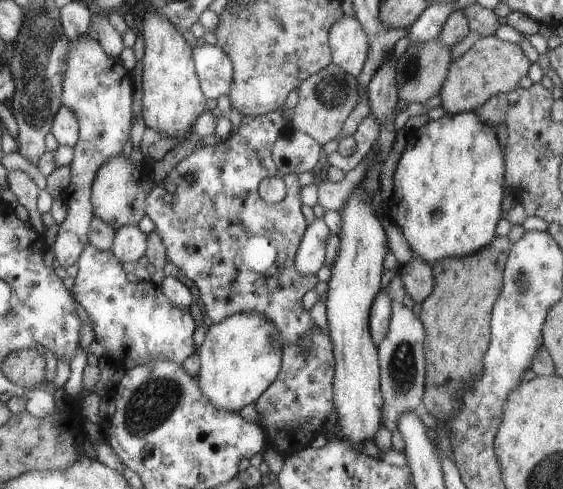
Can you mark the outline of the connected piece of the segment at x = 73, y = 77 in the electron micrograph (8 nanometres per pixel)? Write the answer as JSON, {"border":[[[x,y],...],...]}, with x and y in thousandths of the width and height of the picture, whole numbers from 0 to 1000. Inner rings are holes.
{"border":[[[153,67],[133,84],[126,84],[126,104],[119,121],[119,141],[115,164],[112,168],[112,215],[124,219],[139,239],[144,254],[140,288],[131,299],[131,321],[126,339],[126,360],[130,366],[124,384],[131,384],[128,397],[119,407],[121,436],[115,452],[105,460],[105,470],[92,499],[98,513],[99,544],[124,548],[131,536],[139,536],[142,524],[162,495],[158,474],[162,472],[162,454],[169,448],[169,425],[163,413],[165,376],[178,342],[201,319],[213,315],[231,282],[234,266],[234,245],[238,245],[238,164],[231,145],[220,139],[217,123],[211,117],[195,115],[185,100],[183,90],[167,70]]]}

